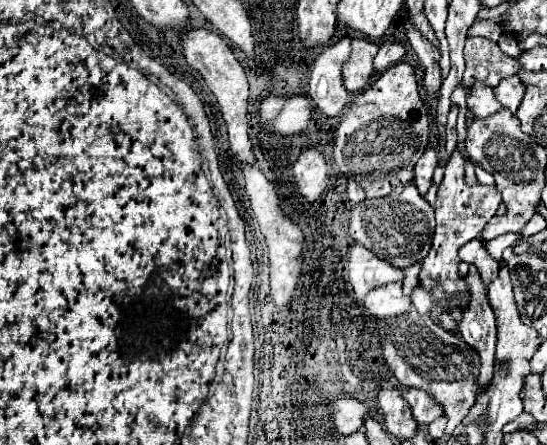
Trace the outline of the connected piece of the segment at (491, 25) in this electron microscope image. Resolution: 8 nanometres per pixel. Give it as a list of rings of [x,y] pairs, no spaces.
[[[475,19],[468,30],[468,36],[482,36],[497,42],[502,35],[502,27],[499,23],[492,20]]]

